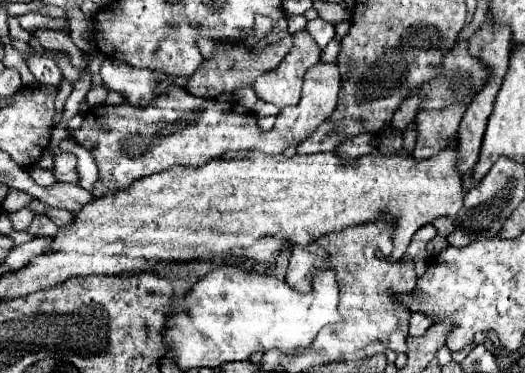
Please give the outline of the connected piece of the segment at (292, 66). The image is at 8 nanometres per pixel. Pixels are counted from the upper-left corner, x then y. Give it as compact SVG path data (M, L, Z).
M308 31L294 33L294 47L284 61L254 81L252 87L256 97L266 103L274 103L280 109L298 105L304 73L308 67L320 63L320 55L322 49L314 43Z

